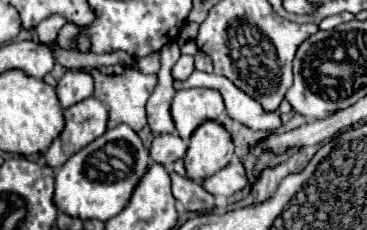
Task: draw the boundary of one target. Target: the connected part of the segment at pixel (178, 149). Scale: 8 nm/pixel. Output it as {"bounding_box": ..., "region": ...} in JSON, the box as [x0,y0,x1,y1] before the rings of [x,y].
{"bounding_box":[150,134,186,168],"region":[[[160,134],[152,140],[150,158],[166,168],[170,168],[184,154],[186,154],[186,142],[178,134]]]}

